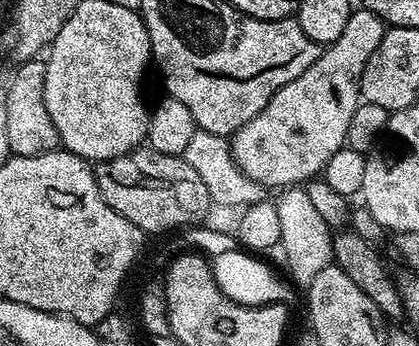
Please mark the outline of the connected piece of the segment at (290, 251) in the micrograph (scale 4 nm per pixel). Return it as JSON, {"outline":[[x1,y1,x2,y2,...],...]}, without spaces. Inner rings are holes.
{"outline":[[289,186,275,197,274,203,278,210,278,223,282,225,282,234,278,245,284,251,284,260,288,263,288,272,292,275,293,285,307,286,322,274,333,263,332,238,333,229,328,227,326,218,318,214,318,209,310,202,307,187]]}

